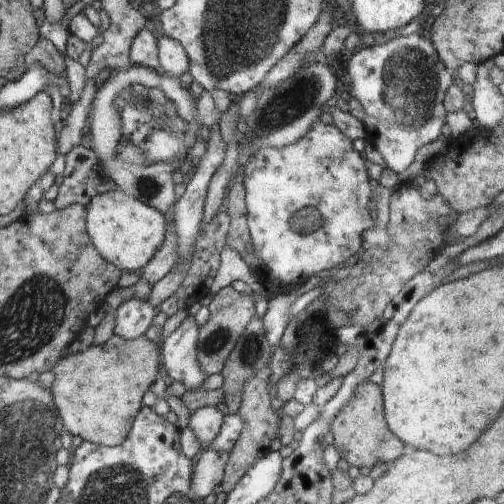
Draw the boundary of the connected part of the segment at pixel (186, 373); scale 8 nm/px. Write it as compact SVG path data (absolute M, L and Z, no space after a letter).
M189 315L170 336L161 340L165 377L169 382L180 382L188 393L203 389L207 378L199 361L199 337L200 324Z

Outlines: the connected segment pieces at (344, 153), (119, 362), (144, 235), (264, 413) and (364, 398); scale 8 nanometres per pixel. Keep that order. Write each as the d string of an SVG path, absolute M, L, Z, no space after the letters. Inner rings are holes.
M318 119L313 123L305 137L295 144L286 147L260 148L247 160L241 180L246 188L246 207L249 216L249 234L252 248L261 264L268 267L282 284L278 287L265 284L269 292L282 291L286 288L303 290L308 287L311 277L320 271L332 270L342 266L348 258L352 258L360 250L364 228L372 228L374 222L368 212L370 184L364 168L364 160L352 148L352 140L340 132L336 126L326 124ZM302 208L316 208L322 216L322 226L310 234L298 234L290 228L292 215Z
M113 335L104 345L84 347L63 357L55 367L52 390L65 430L74 437L79 436L101 446L121 446L141 413L144 392L154 386L158 372L158 346L144 336L122 339Z
M119 188L94 196L88 206L88 232L95 250L100 252L101 258L124 273L140 273L141 268L146 266L162 250L169 226L166 214L146 205L140 198L126 195Z
M267 371L257 375L250 383L246 384L243 391L243 402L239 409L239 416L243 419L244 427L236 445L229 454L229 461L225 467L225 477L220 488L228 495L240 481L240 478L262 457L271 451L272 440L278 436L280 418L272 409L271 400L273 392L267 386Z
M366 380L355 391L355 398L349 403L349 406L342 410L342 414L338 414L338 417L334 418L331 423L331 432L334 435L333 446L348 465L372 470L376 464L394 462L394 458L402 454L404 444L388 430L382 408L384 406L382 406L380 385L376 386Z

